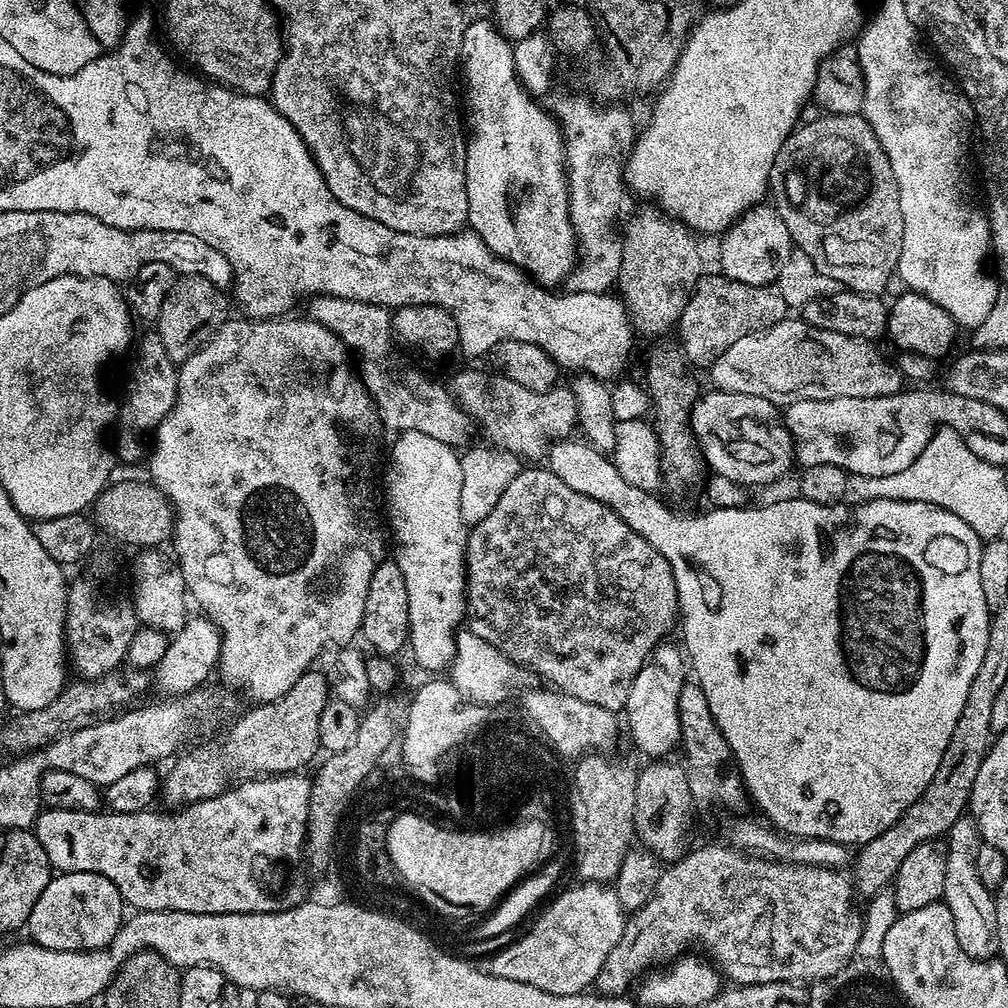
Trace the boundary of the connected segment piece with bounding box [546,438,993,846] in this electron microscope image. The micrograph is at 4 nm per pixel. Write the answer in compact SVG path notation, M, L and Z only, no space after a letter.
M576 438L556 441L546 453L546 467L571 489L610 506L664 557L685 556L688 559L688 568L675 569L676 589L680 599L678 612L682 617L682 628L684 624L685 634L692 639L701 662L712 675L712 680L701 679L699 686L709 700L709 708L717 725L732 747L751 797L753 794L762 807L772 808L776 815L775 827L792 838L829 840L849 846L869 844L878 838L878 834L890 830L890 826L894 826L902 813L924 793L926 786L930 786L942 762L942 754L946 754L946 746L952 741L954 728L958 726L966 698L976 683L978 670L988 653L993 613L982 586L980 535L966 526L958 514L950 514L945 508L913 500L868 498L860 502L864 504L857 508L848 509L844 502L819 504L813 500L795 498L780 500L777 504L764 504L761 508L713 507L712 512L704 512L701 516L679 516L659 500L659 495L638 486L630 486L601 449L587 442L579 444Z

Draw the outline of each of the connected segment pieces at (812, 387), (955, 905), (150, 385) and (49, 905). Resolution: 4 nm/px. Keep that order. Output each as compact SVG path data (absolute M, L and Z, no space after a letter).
M785 318L779 320L774 326L763 328L761 332L754 334L746 334L746 338L738 338L738 342L734 342L734 346L730 346L730 350L723 352L710 369L712 375L713 389L721 392L729 392L730 394L746 394L754 398L766 398L771 404L777 406L787 406L798 402L799 400L825 400L826 398L878 398L879 396L889 396L895 392L901 391L905 387L906 380L901 375L899 367L895 363L892 364L888 360L884 360L884 356L880 352L876 352L877 345L866 340L855 340L852 336L846 334L834 334L834 330L822 330L818 326L809 326L802 318Z
M968 816L961 817L946 834L948 852L942 903L950 910L950 918L954 918L958 946L975 960L995 960L1000 951L998 910L993 889L979 874L977 859L981 842L976 824Z
M149 334L140 344L140 353L136 356L136 365L132 368L132 377L124 388L124 401L118 404L118 428L120 424L120 448L118 444L118 456L124 460L136 460L140 456L140 435L143 432L151 433L160 425L160 420L166 418L176 401L176 373L177 365L166 354L166 346L162 346L160 337Z
M62 872L53 875L46 890L42 890L38 902L34 902L34 910L30 910L26 928L27 931L32 931L31 939L44 948L63 948L69 952L106 948L120 929L124 911L126 912L124 900L110 878L97 872Z

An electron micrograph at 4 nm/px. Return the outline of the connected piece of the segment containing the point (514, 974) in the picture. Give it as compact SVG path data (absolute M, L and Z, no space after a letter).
M577 883L577 888L568 888L536 921L521 940L504 948L492 960L490 971L498 978L510 978L513 982L526 982L538 986L555 996L578 996L597 983L602 966L608 961L610 950L618 946L624 933L626 911L616 896L615 887L607 883Z

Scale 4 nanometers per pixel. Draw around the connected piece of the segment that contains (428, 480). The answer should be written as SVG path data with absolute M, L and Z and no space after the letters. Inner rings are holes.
M402 432L395 437L396 445L392 448L392 469L388 472L388 504L386 500L386 516L392 519L391 531L394 533L394 544L400 547L400 557L398 563L400 572L404 575L406 590L408 591L408 605L410 606L410 652L412 656L425 668L428 674L440 674L440 672L451 665L455 658L456 637L461 631L460 623L464 620L464 611L468 608L468 596L470 600L470 572L466 567L468 558L468 537L470 535L469 525L465 524L462 518L462 466L460 465L461 453L453 445L446 442L438 442L438 438L430 438L430 434L421 432Z

